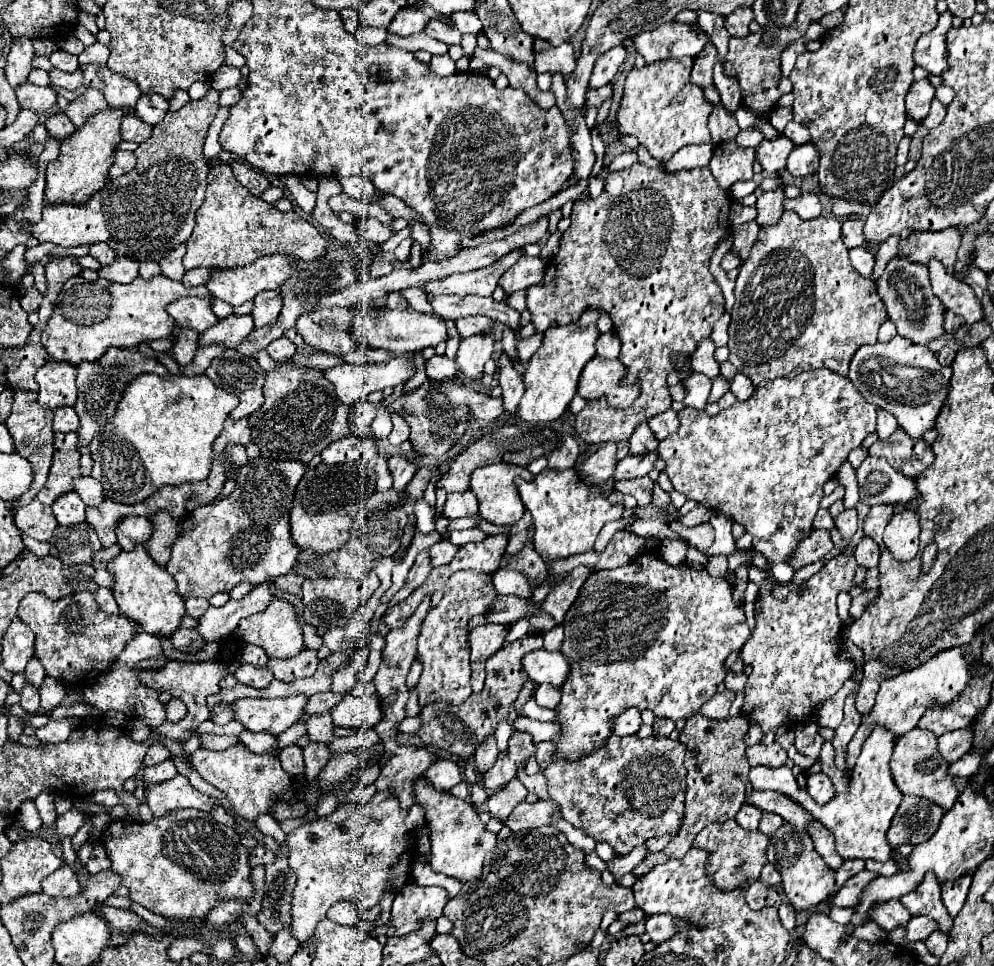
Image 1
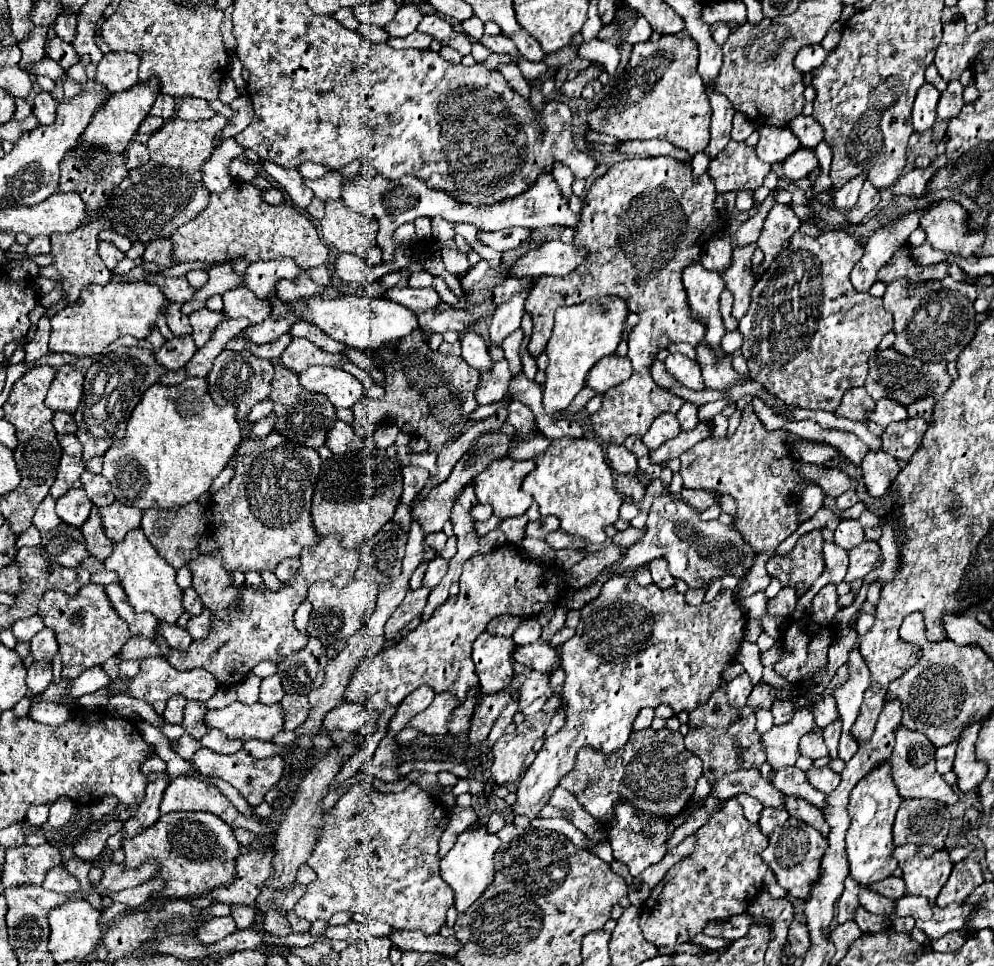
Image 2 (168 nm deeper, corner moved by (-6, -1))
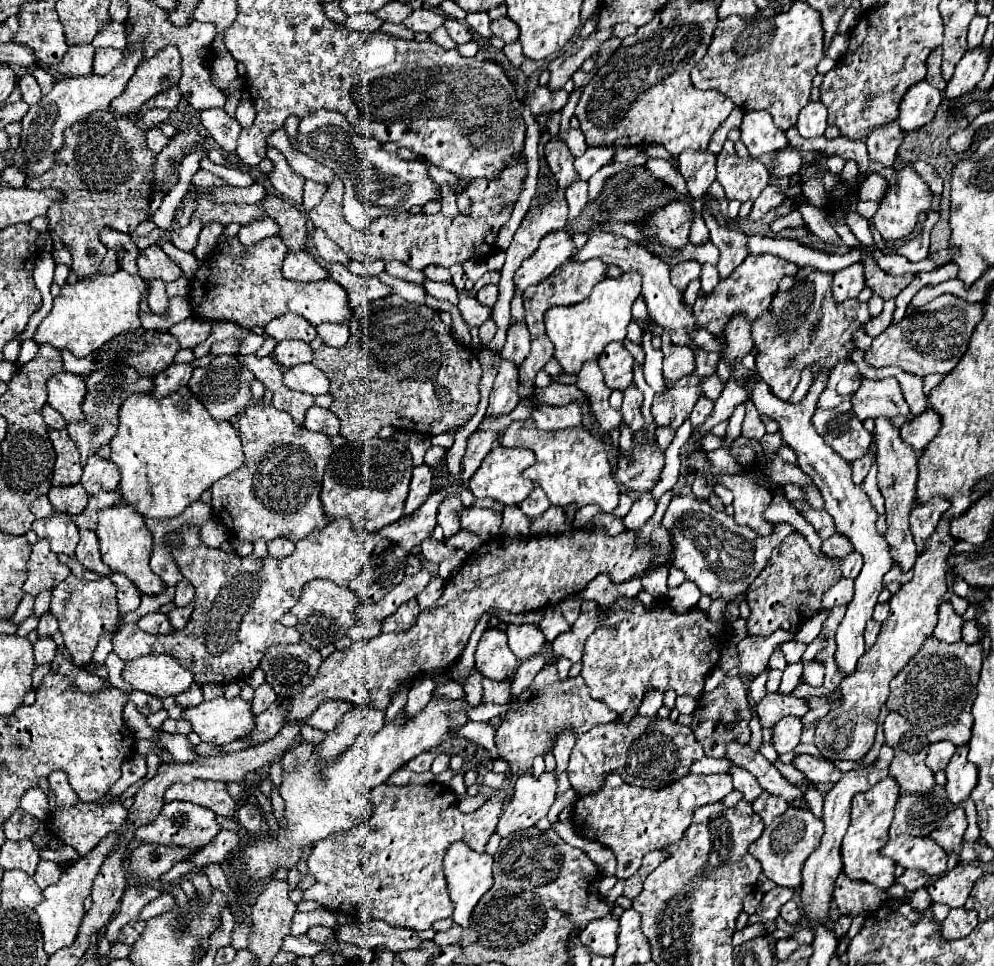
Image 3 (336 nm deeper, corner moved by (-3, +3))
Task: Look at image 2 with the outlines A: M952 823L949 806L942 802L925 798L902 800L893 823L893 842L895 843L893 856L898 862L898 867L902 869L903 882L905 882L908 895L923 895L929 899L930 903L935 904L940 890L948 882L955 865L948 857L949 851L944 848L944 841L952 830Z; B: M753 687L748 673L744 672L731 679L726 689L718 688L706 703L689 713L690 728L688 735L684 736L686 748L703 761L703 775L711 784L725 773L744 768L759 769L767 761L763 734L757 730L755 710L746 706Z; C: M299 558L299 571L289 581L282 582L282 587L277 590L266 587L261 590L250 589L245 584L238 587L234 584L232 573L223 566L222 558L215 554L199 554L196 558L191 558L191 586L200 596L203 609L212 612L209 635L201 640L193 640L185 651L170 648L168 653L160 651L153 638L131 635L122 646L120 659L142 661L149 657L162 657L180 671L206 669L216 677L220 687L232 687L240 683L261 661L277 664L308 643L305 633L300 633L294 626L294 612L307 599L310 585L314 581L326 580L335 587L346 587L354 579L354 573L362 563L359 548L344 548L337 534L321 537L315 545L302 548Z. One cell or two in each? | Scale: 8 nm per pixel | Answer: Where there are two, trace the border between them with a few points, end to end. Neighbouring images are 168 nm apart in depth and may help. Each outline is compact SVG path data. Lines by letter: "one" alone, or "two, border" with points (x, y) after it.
A: two, border (895, 846), (913, 843), (930, 844), (943, 848)
B: two, border (725, 689), (726, 698), (731, 705), (745, 706)
C: one

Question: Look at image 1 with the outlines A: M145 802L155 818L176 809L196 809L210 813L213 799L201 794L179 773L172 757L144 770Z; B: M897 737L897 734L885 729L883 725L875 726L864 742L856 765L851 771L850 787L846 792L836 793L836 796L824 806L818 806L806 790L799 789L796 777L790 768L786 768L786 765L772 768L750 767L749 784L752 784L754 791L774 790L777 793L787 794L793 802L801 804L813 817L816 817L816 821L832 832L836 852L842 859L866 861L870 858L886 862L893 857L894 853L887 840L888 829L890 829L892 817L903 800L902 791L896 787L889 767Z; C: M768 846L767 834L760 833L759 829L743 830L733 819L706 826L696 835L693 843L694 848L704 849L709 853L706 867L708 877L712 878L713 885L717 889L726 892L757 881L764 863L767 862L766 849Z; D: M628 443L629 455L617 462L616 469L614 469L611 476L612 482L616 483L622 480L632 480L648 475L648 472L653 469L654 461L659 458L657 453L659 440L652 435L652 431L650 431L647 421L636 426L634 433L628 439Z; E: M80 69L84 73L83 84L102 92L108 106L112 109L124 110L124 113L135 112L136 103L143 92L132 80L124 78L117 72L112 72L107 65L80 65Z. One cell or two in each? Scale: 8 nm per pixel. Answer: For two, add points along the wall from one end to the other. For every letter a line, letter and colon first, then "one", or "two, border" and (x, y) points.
A: two, border (178, 773), (163, 781), (147, 783), (145, 785)
B: one
C: one
D: two, border (656, 451), (640, 455), (629, 455)
E: one

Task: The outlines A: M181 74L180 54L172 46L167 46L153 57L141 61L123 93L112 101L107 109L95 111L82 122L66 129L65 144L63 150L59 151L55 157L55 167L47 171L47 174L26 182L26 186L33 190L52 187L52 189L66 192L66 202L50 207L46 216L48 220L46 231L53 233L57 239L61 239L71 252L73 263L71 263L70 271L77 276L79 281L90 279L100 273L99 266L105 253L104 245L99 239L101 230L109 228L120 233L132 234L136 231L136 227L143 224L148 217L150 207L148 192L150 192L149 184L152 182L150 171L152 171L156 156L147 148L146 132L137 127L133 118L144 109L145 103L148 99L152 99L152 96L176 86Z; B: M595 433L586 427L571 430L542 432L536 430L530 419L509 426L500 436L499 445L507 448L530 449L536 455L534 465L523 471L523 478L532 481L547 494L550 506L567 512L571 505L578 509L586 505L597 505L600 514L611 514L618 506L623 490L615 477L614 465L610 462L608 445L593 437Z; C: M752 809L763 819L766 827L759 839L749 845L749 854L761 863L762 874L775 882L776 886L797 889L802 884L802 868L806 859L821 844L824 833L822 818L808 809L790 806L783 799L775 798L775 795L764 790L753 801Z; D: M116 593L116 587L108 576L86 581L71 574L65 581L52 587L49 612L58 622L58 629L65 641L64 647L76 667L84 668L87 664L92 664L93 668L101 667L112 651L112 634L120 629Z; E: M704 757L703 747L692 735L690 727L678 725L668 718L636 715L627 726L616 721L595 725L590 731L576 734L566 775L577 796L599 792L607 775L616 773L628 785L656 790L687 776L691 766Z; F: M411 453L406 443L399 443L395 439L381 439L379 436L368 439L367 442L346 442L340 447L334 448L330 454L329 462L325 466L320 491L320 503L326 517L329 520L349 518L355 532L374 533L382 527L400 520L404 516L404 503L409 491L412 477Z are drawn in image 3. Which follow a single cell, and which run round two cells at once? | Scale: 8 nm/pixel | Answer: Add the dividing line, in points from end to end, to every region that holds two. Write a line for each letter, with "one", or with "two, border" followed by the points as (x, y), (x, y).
A: two, border (109, 107), (109, 110), (116, 118), (132, 118)
B: one
C: two, border (790, 806), (778, 815), (766, 826)
D: two, border (111, 634), (107, 633), (98, 642), (92, 652), (90, 663)
E: one
F: one

